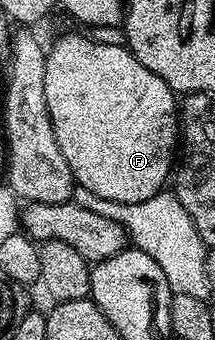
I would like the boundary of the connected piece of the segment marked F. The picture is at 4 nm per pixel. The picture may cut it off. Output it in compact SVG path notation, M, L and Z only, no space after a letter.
M67 33L55 41L55 46L46 50L45 63L45 103L49 107L49 115L53 123L53 131L57 135L57 147L61 147L61 155L65 155L65 163L69 163L69 171L78 188L93 191L100 202L111 201L112 206L141 203L145 199L153 199L153 195L164 192L166 183L173 173L177 161L177 142L181 137L181 113L177 108L177 95L161 79L161 75L153 75L149 67L141 67L141 63L131 53L131 50L119 45L109 46L106 43L95 42L91 35L82 37L79 33Z

